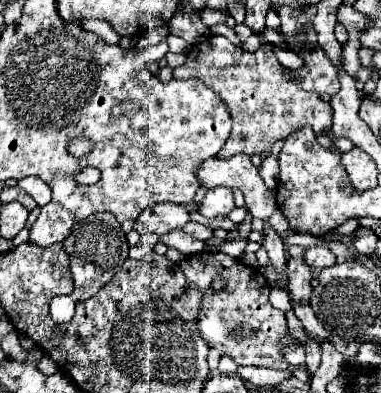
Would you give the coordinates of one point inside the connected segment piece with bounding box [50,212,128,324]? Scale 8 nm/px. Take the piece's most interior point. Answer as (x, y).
(97, 248)

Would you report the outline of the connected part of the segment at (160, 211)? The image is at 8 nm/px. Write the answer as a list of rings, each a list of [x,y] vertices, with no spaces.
[[[164,202],[164,204],[154,204],[154,206],[146,208],[134,220],[134,230],[138,234],[148,234],[148,232],[166,234],[166,232],[172,232],[176,228],[184,228],[184,224],[188,220],[190,220],[190,214],[184,206]]]

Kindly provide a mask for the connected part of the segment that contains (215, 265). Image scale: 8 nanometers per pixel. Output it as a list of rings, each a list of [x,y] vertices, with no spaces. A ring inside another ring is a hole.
[[[220,252],[194,254],[178,262],[178,266],[194,286],[204,290],[202,310],[198,314],[198,330],[212,348],[230,356],[238,366],[262,366],[272,370],[288,368],[280,340],[284,336],[292,336],[292,332],[288,328],[284,312],[276,310],[268,302],[270,286],[260,270]],[[214,276],[224,276],[228,280],[228,286],[220,292],[212,292],[210,284]]]

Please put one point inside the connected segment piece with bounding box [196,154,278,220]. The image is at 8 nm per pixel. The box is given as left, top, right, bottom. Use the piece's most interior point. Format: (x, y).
(238, 172)

